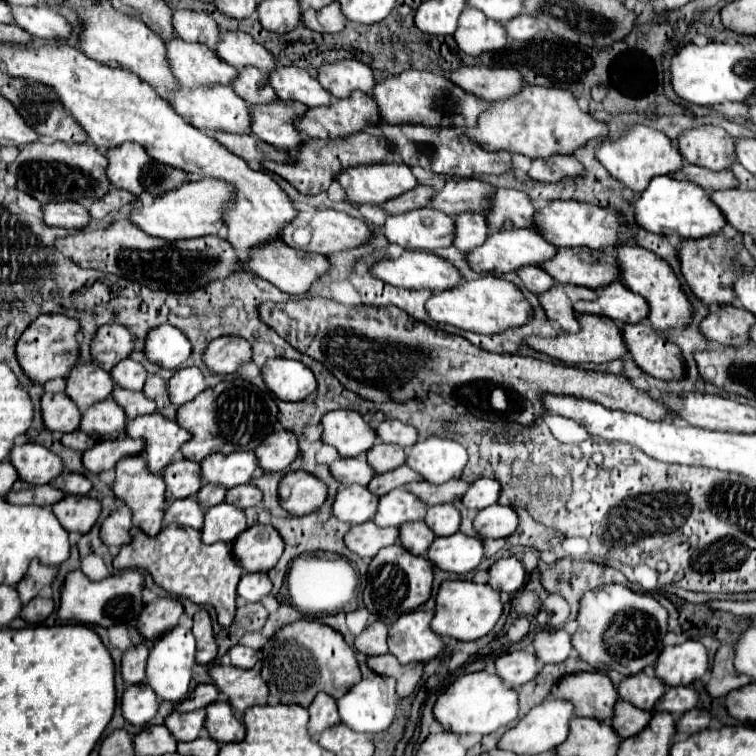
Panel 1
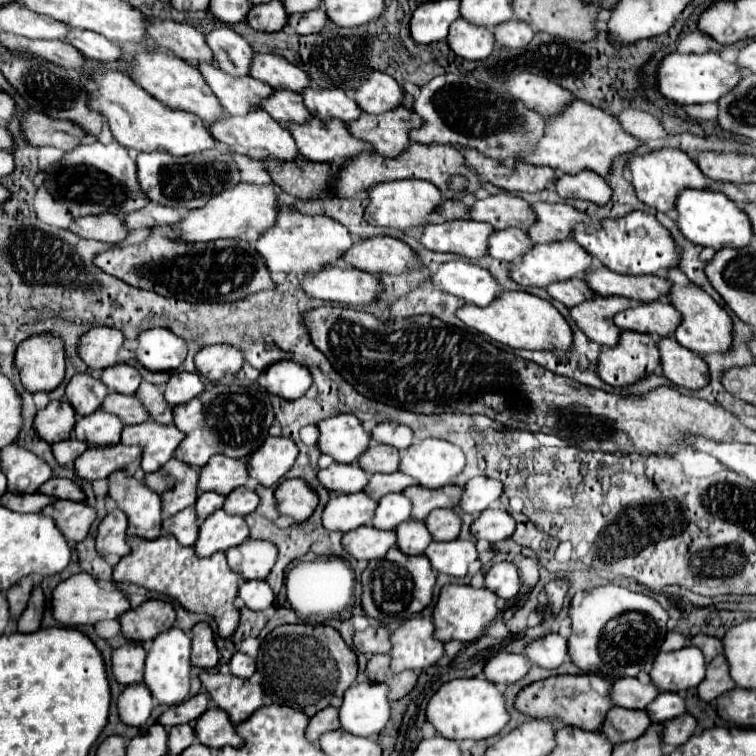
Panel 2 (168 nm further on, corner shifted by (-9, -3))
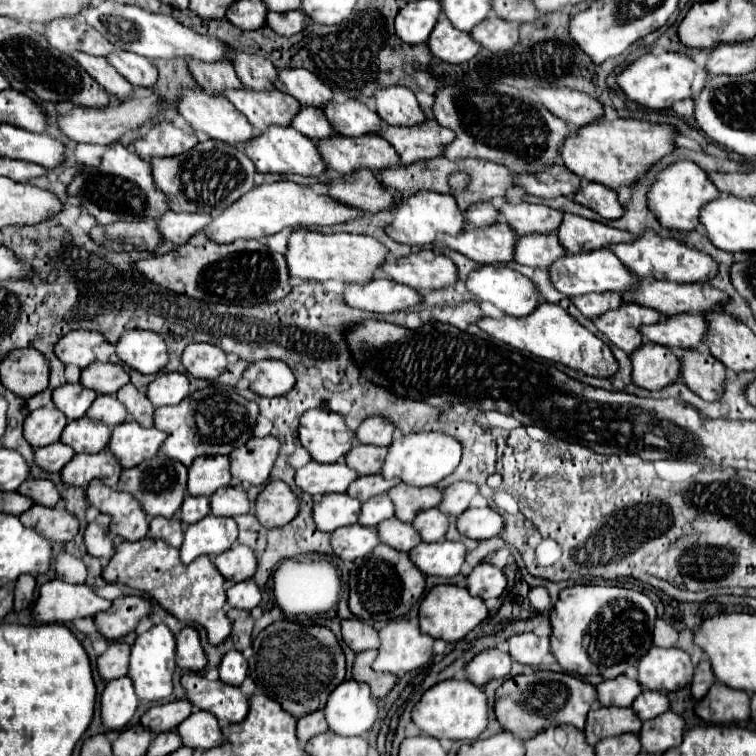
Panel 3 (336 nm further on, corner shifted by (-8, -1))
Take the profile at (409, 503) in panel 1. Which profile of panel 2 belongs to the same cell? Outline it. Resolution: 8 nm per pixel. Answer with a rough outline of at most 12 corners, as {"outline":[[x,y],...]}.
{"outline":[[386,494],[372,526],[392,530],[410,518],[406,496]]}

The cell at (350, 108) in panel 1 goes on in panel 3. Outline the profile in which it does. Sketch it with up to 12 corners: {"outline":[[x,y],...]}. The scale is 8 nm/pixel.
{"outline":[[435,120],[421,126],[383,124],[401,164],[441,156],[455,134]]}

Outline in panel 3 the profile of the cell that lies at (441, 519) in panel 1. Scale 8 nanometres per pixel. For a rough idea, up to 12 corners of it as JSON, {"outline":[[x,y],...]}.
{"outline":[[439,508],[417,514],[413,526],[421,540],[445,538],[449,518]]}

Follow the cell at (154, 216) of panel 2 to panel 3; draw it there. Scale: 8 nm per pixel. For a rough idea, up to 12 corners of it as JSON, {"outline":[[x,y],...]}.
{"outline":[[167,210],[157,228],[163,240],[185,244],[209,224],[207,214]]}

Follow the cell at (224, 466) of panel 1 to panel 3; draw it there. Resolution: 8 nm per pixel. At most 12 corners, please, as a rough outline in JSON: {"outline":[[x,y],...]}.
{"outline":[[197,458],[189,494],[211,496],[233,482],[229,458]]}

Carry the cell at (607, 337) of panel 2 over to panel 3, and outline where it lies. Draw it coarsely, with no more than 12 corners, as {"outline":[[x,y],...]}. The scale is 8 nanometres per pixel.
{"outline":[[621,304],[593,324],[617,348],[631,354],[643,338],[639,326],[655,324],[659,312]]}

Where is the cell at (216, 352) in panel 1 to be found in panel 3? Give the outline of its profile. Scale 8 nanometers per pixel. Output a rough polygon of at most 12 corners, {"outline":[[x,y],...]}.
{"outline":[[191,344],[181,362],[195,378],[215,380],[227,354],[213,344]]}

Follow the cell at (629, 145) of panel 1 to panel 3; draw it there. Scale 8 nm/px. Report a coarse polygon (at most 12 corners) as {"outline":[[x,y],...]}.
{"outline":[[695,162],[657,172],[647,206],[663,228],[689,232],[719,190]]}

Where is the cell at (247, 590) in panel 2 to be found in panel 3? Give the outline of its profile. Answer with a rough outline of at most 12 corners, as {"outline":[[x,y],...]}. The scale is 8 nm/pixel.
{"outline":[[253,580],[227,588],[227,604],[251,610],[261,602]]}

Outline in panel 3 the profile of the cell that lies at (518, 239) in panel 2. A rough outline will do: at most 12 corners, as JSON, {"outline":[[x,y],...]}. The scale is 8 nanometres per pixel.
{"outline":[[553,232],[521,236],[517,264],[547,268],[565,250]]}

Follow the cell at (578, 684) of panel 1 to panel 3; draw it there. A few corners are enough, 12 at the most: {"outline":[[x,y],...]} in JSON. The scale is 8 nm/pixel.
{"outline":[[565,672],[503,682],[495,714],[529,740],[585,728],[597,688]]}

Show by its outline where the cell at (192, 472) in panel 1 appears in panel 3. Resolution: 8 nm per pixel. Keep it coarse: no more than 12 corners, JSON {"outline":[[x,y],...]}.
{"outline":[[165,454],[123,470],[149,516],[173,518],[185,500],[187,468]]}

